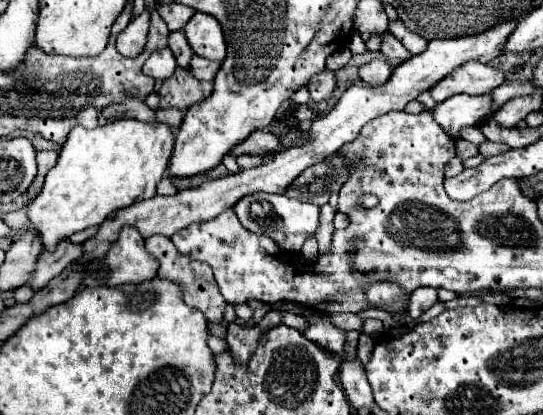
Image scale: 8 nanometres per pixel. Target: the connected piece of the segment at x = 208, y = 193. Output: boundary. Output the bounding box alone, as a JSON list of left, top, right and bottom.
[83,22,517,260]

